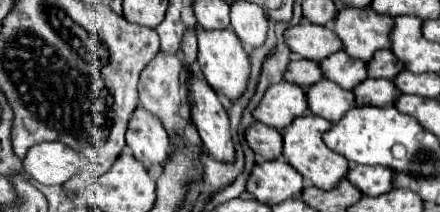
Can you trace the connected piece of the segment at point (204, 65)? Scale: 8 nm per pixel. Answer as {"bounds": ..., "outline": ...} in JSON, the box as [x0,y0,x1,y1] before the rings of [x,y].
{"bounds":[198,30,250,100],"outline":[[[198,30],[198,66],[210,88],[228,100],[238,100],[246,92],[250,80],[250,60],[232,30]]]}

